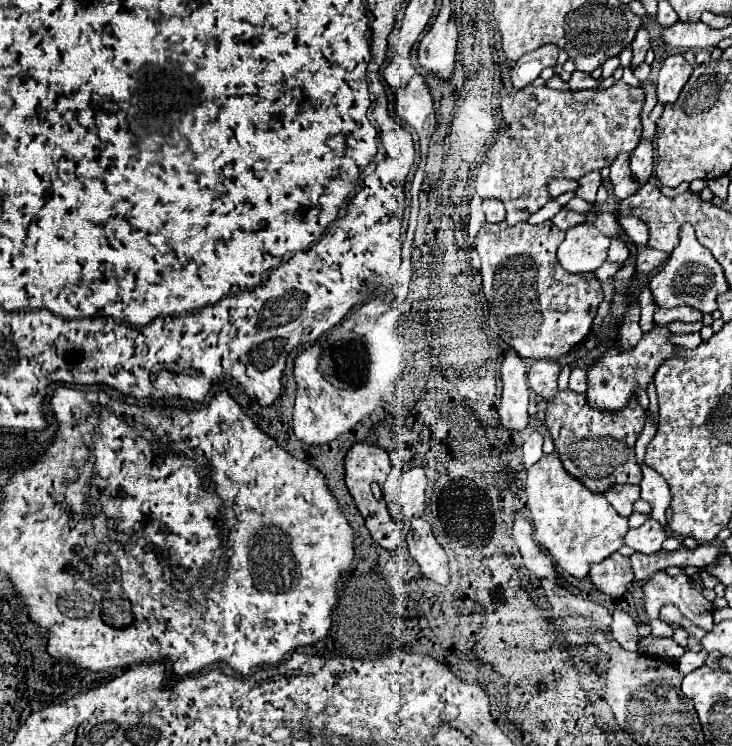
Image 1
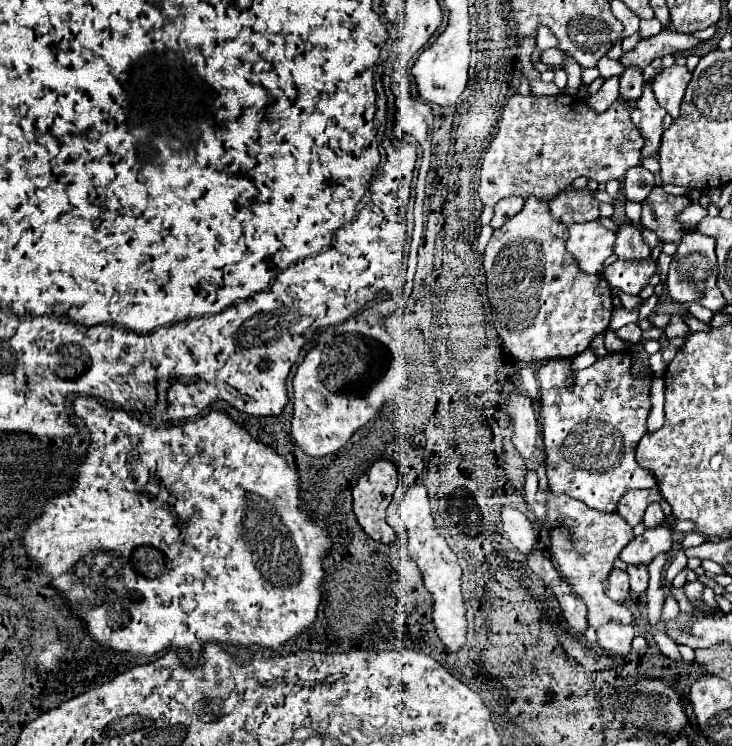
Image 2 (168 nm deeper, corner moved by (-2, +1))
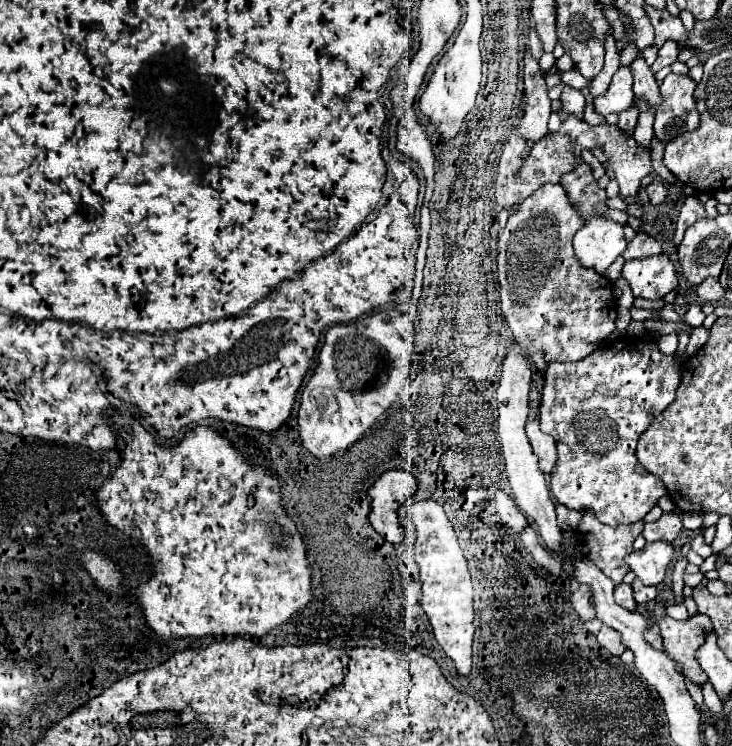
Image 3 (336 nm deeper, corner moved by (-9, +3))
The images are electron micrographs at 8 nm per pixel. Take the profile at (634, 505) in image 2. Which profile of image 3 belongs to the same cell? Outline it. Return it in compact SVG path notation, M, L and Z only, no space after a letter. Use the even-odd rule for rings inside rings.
M672 512L663 513L654 524L644 524L644 532L642 536L646 538L646 542L674 542L683 529L681 514Z

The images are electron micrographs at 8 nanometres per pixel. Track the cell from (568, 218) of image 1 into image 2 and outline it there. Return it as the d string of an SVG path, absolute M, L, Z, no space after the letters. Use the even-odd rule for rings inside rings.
M565 188L557 198L549 202L553 218L561 220L563 224L575 224L575 222L589 222L599 218L599 200L593 198L591 190L573 190Z

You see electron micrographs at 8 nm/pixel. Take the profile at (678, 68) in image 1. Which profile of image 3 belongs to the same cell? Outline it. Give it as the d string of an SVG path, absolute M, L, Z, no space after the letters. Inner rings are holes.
M670 74L660 84L662 102L656 106L654 136L668 144L684 132L696 130L700 126L700 114L696 110L692 92L696 84L688 76Z

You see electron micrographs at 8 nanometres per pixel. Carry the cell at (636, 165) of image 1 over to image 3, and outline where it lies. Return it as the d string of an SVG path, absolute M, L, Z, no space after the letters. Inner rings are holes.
M638 54L632 60L630 68L632 68L632 76L634 76L634 94L636 96L644 96L650 102L652 110L654 110L656 104L662 102L662 98L660 98L660 92L658 92L658 82L656 82L650 66L646 64L644 56Z

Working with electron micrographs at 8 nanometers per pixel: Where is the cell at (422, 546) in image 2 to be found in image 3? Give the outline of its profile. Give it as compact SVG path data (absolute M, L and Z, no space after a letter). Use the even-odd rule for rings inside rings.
M422 500L412 504L412 522L416 526L416 544L414 544L414 556L416 562L420 566L420 582L422 582L422 596L420 596L420 606L426 612L434 638L436 642L442 646L442 650L446 652L446 656L454 662L456 672L460 676L468 676L470 672L470 664L472 664L472 638L474 638L474 610L472 610L472 582L470 582L470 572L468 572L468 564L466 558L458 546L454 528L450 524L450 520L444 514L444 508L434 502L434 500Z

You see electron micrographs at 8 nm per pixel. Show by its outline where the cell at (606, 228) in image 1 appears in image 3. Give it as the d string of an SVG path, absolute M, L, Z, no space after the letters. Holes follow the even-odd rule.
M638 232L622 256L624 256L624 260L642 260L648 256L656 256L660 252L662 252L662 246L658 240L654 240L652 236L648 236L644 232Z

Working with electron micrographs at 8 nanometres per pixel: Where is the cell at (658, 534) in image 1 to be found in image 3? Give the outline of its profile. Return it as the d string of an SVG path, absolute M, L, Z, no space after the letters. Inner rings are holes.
M646 544L642 550L626 556L626 564L642 580L644 586L658 586L664 580L666 568L672 558L672 544Z

